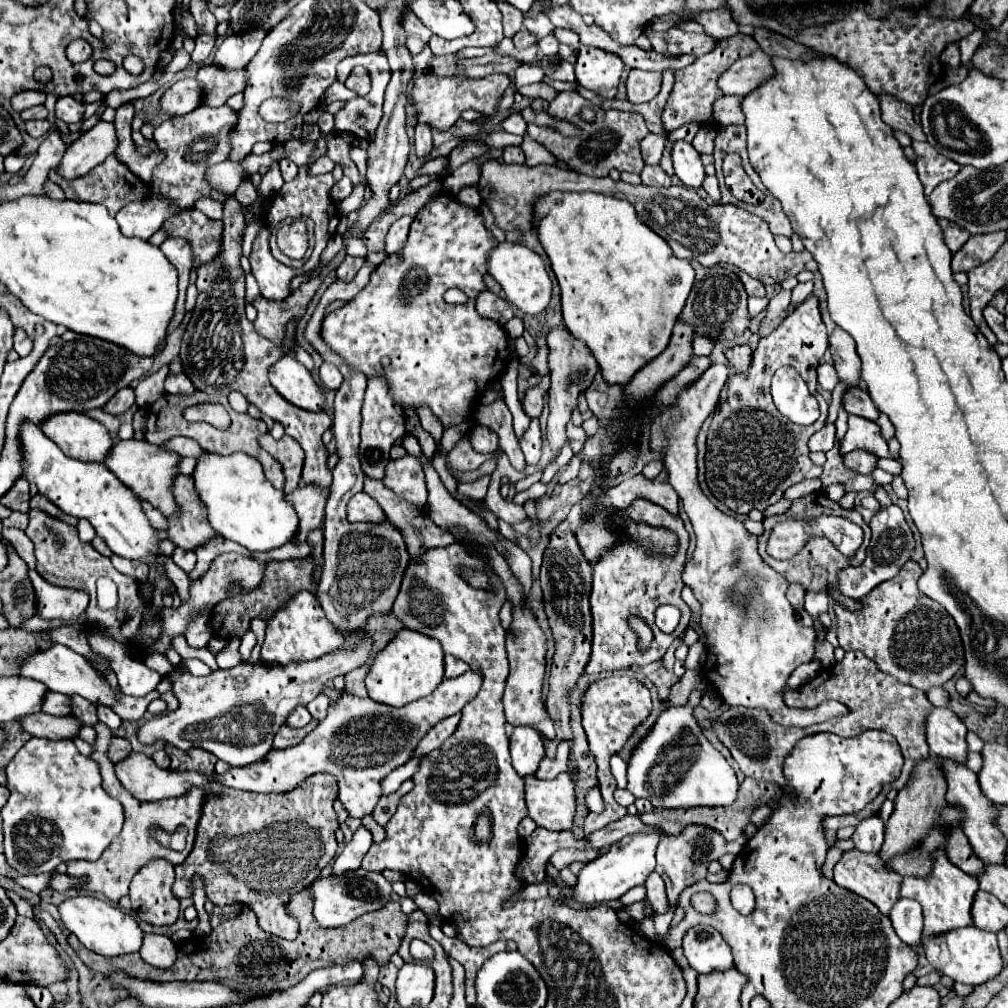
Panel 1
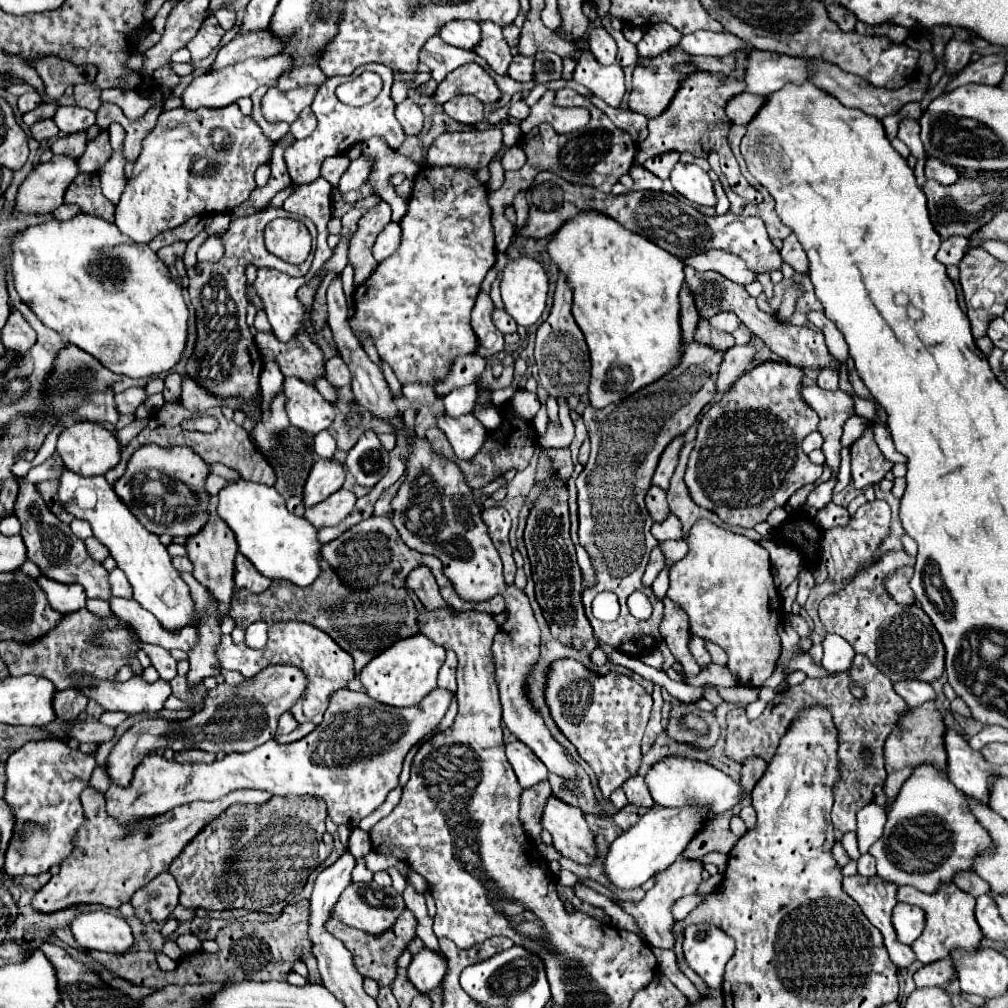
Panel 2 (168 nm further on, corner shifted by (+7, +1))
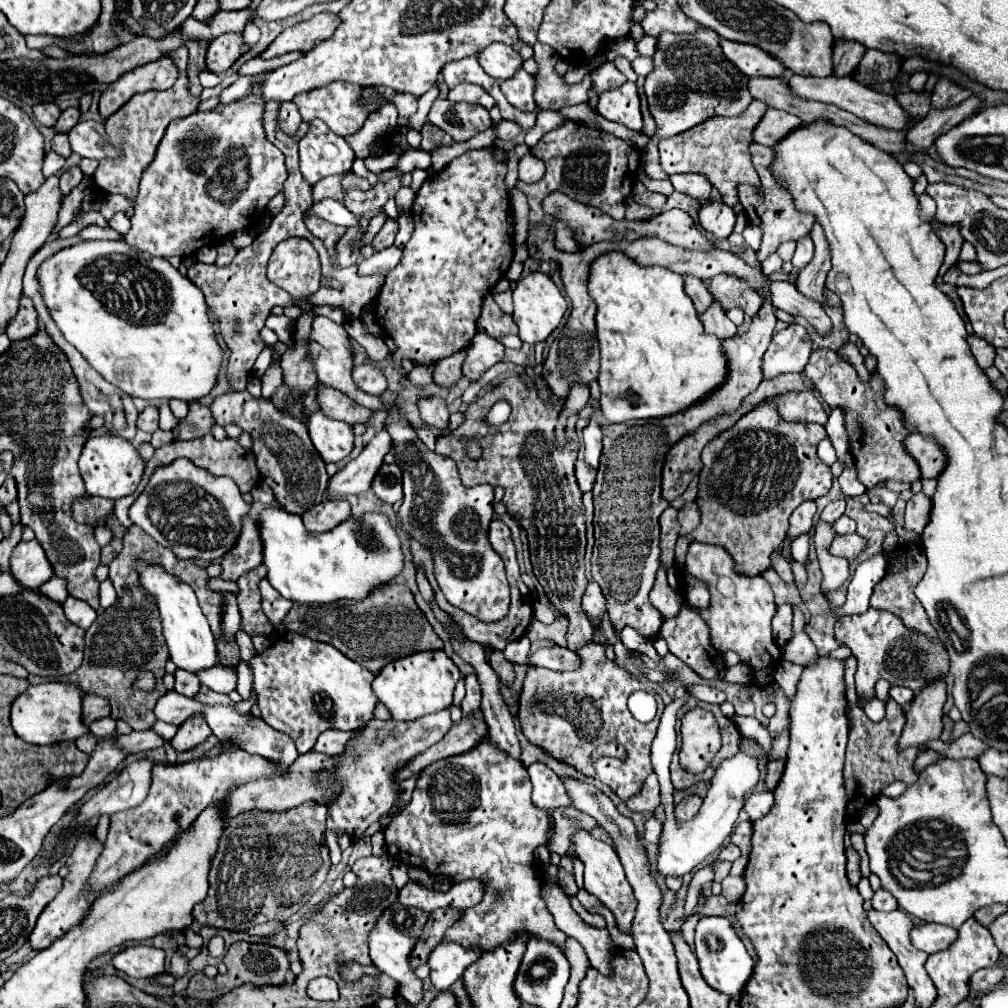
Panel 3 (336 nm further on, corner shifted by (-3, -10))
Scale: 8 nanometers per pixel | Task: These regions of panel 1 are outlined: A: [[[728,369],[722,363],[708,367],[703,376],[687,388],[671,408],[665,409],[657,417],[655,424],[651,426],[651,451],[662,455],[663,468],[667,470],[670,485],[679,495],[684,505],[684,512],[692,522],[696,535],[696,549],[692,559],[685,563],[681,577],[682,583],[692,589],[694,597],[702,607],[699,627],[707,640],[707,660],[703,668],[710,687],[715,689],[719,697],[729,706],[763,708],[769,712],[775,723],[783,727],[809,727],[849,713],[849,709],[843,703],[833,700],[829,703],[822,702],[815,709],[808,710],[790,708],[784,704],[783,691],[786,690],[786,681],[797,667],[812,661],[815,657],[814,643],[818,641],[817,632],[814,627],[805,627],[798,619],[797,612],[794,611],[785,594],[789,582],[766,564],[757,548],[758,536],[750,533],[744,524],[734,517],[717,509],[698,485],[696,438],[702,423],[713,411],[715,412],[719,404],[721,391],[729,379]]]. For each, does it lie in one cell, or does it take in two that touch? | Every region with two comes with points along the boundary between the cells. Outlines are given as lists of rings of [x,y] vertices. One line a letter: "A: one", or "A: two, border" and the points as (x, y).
A: one

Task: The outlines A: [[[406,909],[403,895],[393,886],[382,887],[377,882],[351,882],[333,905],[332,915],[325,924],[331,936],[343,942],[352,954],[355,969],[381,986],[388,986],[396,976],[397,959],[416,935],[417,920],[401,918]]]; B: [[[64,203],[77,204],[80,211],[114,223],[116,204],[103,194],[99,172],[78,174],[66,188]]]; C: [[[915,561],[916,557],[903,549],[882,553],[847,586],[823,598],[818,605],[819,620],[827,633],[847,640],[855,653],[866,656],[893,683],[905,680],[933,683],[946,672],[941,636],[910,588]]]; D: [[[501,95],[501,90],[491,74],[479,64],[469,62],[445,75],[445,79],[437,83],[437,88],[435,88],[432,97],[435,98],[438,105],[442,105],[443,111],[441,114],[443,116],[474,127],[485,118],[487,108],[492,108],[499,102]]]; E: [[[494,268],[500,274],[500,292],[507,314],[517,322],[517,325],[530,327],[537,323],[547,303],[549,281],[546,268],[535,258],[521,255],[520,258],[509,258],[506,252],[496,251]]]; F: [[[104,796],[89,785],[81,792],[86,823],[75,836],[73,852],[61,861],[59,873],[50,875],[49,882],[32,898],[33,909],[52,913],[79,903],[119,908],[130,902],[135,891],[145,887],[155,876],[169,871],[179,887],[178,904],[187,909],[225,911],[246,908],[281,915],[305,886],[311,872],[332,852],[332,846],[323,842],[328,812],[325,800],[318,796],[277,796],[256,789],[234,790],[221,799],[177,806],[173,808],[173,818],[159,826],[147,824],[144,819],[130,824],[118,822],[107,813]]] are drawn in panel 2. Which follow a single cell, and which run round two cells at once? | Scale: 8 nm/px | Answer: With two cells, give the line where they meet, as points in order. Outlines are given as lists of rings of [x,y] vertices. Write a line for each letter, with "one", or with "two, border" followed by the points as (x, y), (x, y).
A: two, border (405, 908), (385, 931), (374, 935), (346, 925), (342, 921), (331, 917)
B: one
C: two, border (913, 567), (905, 565), (895, 569), (884, 580), (884, 588), (899, 603), (916, 602)
D: two, border (441, 104), (457, 95), (472, 94), (486, 108)
E: one
F: two, border (272, 796), (260, 803), (238, 803), (227, 807), (184, 846), (172, 860), (169, 870)

